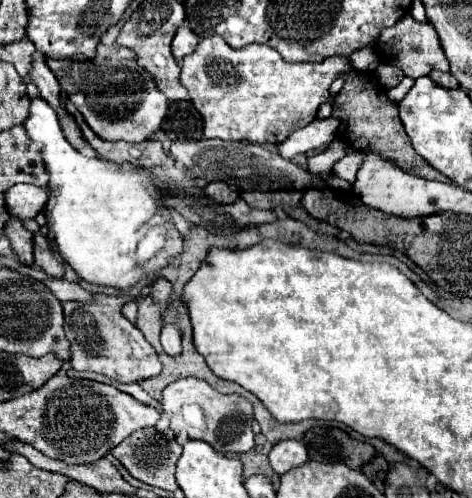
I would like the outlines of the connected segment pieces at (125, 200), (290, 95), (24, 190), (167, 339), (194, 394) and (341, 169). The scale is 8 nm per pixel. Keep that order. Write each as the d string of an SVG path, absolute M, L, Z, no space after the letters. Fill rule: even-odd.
M39 96L31 100L25 128L31 140L43 144L43 162L47 166L47 172L51 174L49 206L44 213L47 214L47 224L51 228L55 248L85 282L125 290L133 286L139 278L151 276L157 270L165 268L169 260L183 250L183 238L169 222L169 208L159 198L159 192L151 184L147 174L139 172L131 164L115 164L99 158L87 158L77 152L63 136L57 112Z
M209 36L201 40L197 50L183 58L181 62L181 84L189 90L189 100L203 116L203 134L205 138L221 138L221 140L245 140L253 144L281 144L289 138L291 132L305 128L317 118L317 110L321 104L331 98L331 84L341 74L351 72L351 64L343 56L327 58L319 64L291 64L285 62L277 50L271 46L251 44L241 50L231 48L221 36Z
M15 184L5 192L5 206L13 218L35 218L47 202L47 190L33 184Z
M163 326L161 330L161 346L167 354L179 356L181 354L181 330L177 326Z
M183 378L169 384L163 390L161 406L163 412L171 414L171 428L175 434L187 432L187 436L193 440L207 440L217 452L241 454L249 452L255 446L255 434L251 430L255 420L253 406L247 398L239 394L229 394L229 396L219 394L205 380ZM227 418L229 418L229 428L227 428Z
M343 156L341 160L335 162L333 166L333 174L339 176L339 178L345 178L347 182L355 182L355 174L359 170L359 164L361 164L361 158L359 156Z

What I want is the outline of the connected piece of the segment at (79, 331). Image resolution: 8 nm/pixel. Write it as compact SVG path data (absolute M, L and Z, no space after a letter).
M93 294L91 302L63 302L65 336L71 342L71 364L75 370L91 370L109 376L117 382L141 382L161 372L161 362L155 348L145 340L141 330L131 324L121 308L131 302L131 296Z

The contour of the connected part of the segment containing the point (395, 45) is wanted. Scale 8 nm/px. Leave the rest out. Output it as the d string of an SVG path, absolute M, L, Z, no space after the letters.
M411 14L403 16L403 20L399 20L395 26L391 28L385 28L379 38L377 38L387 50L391 50L393 58L391 58L391 64L395 64L397 68L403 70L405 76L409 78L421 78L421 76L427 76L431 70L443 70L447 72L449 70L449 62L441 50L441 42L437 38L437 32L435 28L429 24L429 22L417 22L411 18Z

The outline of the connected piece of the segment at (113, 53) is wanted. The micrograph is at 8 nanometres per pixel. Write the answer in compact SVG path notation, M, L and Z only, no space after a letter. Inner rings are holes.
M99 44L97 56L91 60L75 58L47 58L47 66L55 72L63 92L83 114L91 130L103 140L125 140L125 142L143 142L161 126L169 100L163 92L157 90L153 78L139 68L135 52L113 44ZM125 64L125 68L123 68Z

